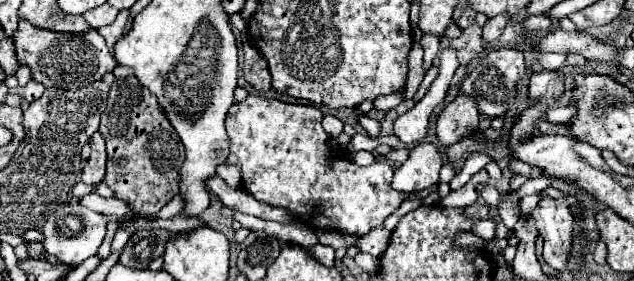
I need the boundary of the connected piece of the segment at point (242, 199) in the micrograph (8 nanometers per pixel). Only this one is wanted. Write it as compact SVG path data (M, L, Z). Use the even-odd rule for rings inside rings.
M219 175L209 179L207 187L229 209L235 209L239 213L247 213L247 215L253 215L253 217L259 217L259 219L267 219L267 221L295 223L293 217L289 217L289 213L285 213L285 209L277 209L277 207L271 207L267 203L261 203L255 197L249 197L249 193L245 193L245 189L229 187Z

